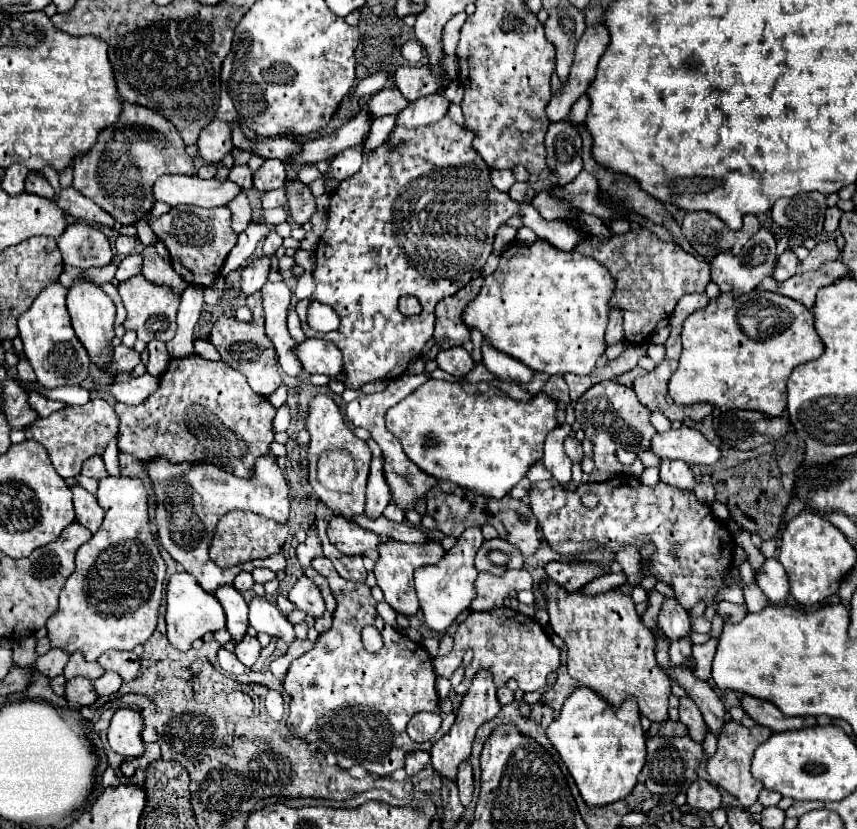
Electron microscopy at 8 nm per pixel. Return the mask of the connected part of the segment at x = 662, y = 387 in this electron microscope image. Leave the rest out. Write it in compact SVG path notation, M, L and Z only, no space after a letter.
M665 360L655 366L647 376L641 376L635 380L633 390L639 396L641 404L649 408L651 412L663 412L669 420L679 420L683 422L685 418L693 422L701 422L705 416L713 412L711 404L693 404L693 406L675 406L671 404L671 396L667 394L667 382L669 376L675 372L677 362Z

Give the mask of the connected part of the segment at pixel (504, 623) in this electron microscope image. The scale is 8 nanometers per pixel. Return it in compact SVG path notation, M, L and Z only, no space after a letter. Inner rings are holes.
M495 608L493 612L471 612L457 628L455 632L455 646L447 656L437 656L433 660L435 674L451 678L451 674L463 666L463 654L467 650L473 650L473 660L471 664L465 666L465 676L463 682L455 688L459 696L463 696L469 690L469 684L473 680L473 674L479 670L489 670L495 678L495 686L503 686L507 680L517 680L519 688L523 692L533 692L541 690L547 686L547 678L551 672L557 672L561 668L561 652L553 646L549 636L545 634L545 628L511 608Z

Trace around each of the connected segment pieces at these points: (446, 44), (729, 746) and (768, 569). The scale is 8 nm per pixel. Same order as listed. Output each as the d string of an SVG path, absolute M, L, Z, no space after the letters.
M461 12L457 16L453 16L447 26L443 28L443 36L441 36L441 46L445 48L445 54L455 54L455 48L457 48L457 42L459 42L459 30L461 30L461 24L465 22L467 14Z
M727 720L721 736L719 736L719 742L717 742L717 752L715 756L711 756L707 760L707 772L709 772L709 780L727 790L729 794L733 794L735 798L739 798L739 802L749 808L751 804L757 802L757 796L759 792L763 790L763 784L759 780L755 780L751 776L751 758L753 758L753 752L759 744L763 744L773 732L765 726L755 726L755 728L745 728L741 726L739 722L735 720Z
M767 558L763 568L757 572L757 582L765 596L773 604L785 604L789 596L789 582L783 566L779 564L777 558Z

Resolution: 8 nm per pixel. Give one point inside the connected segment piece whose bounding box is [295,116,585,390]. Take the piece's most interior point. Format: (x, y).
(419, 219)

